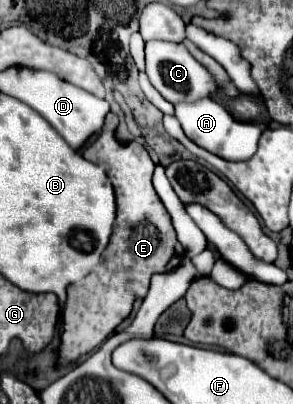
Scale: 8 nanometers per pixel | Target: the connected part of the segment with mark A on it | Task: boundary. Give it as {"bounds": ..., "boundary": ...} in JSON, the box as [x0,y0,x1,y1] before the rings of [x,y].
{"bounds":[175,98,261,162],"boundary":[[[203,98],[203,100],[191,102],[191,104],[177,104],[175,118],[181,122],[185,134],[195,144],[217,154],[223,160],[233,160],[233,162],[249,160],[257,150],[261,128],[257,124],[251,124],[251,122],[237,122],[221,104],[217,104],[211,98]]]}

